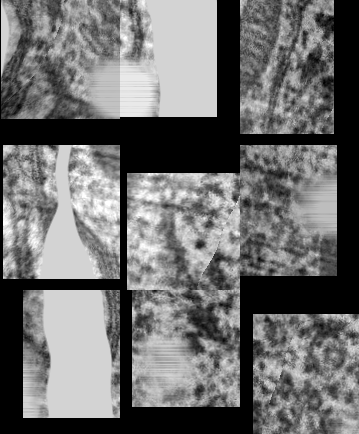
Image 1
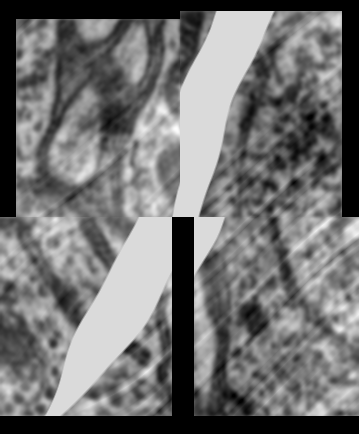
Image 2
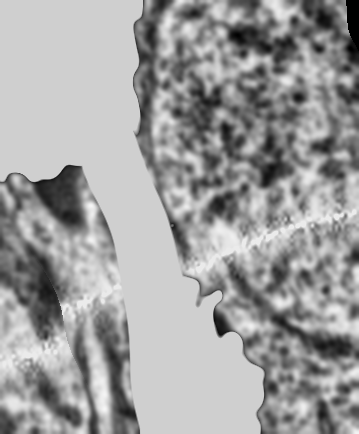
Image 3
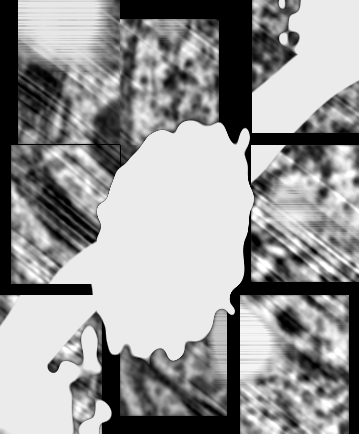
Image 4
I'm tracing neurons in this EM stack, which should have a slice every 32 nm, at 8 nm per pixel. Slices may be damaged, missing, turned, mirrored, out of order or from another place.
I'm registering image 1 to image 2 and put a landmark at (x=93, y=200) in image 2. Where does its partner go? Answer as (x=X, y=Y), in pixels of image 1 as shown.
(x=13, y=182)

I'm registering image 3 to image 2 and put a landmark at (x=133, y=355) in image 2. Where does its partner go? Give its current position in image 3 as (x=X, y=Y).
(x=68, y=417)

